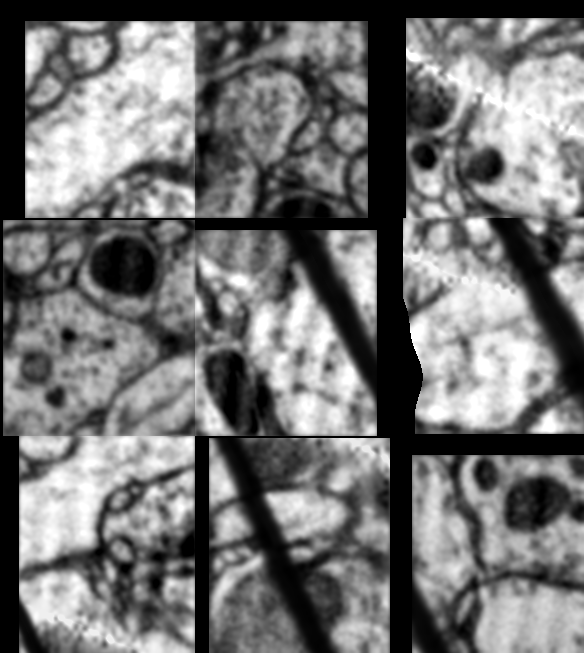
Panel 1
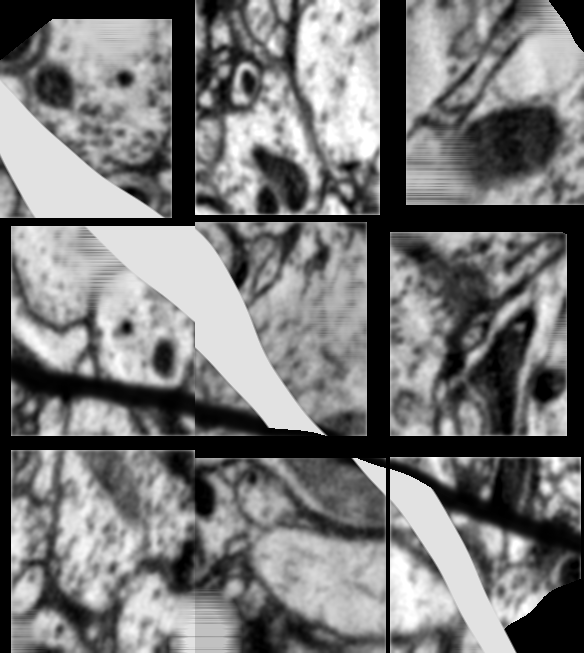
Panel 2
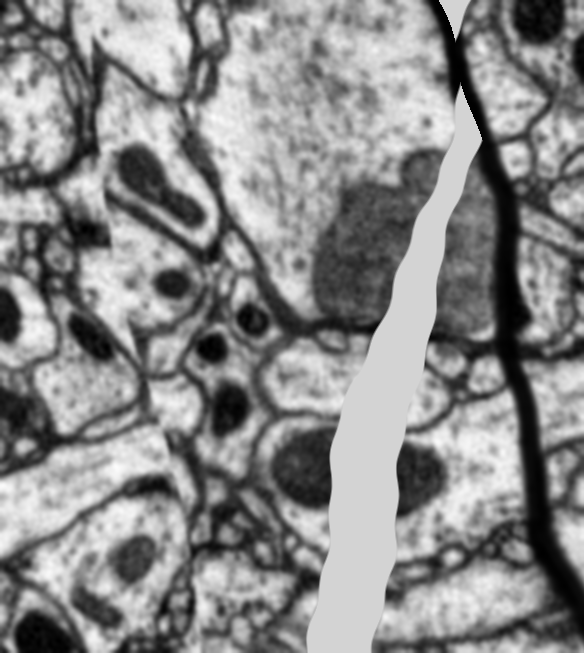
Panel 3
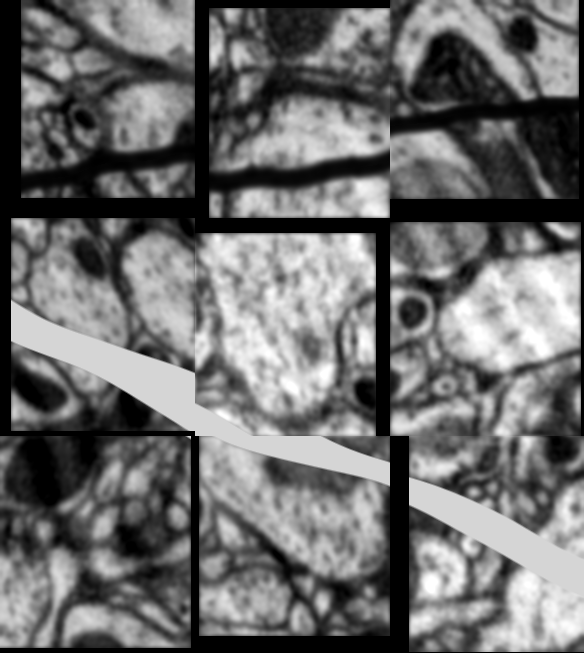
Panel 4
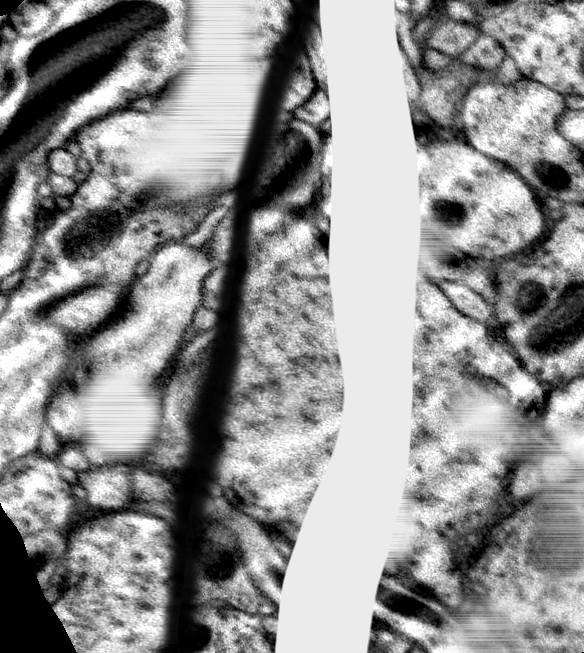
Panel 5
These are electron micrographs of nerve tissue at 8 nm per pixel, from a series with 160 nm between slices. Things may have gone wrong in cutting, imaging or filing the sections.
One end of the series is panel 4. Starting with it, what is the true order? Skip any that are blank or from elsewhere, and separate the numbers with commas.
4, 2, 5, 1, 3

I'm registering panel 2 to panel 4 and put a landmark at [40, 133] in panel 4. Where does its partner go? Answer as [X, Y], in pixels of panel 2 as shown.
[200, 66]

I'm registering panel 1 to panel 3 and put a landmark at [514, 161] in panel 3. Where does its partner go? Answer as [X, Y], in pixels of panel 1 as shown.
[359, 127]

